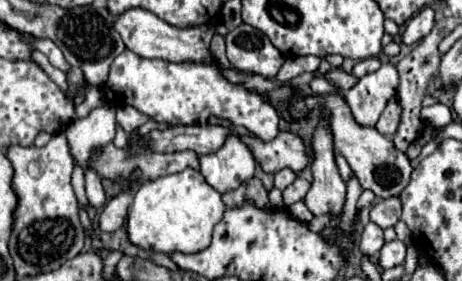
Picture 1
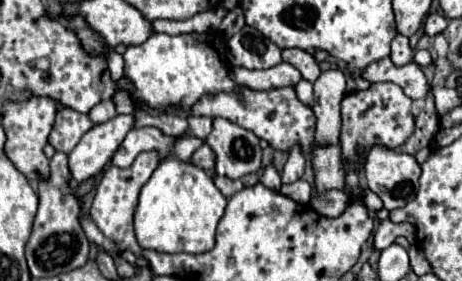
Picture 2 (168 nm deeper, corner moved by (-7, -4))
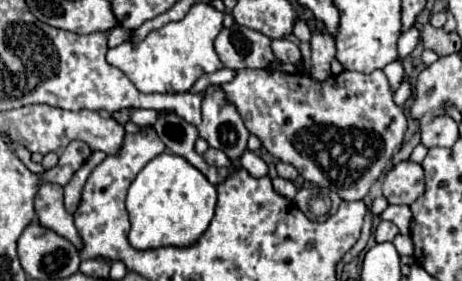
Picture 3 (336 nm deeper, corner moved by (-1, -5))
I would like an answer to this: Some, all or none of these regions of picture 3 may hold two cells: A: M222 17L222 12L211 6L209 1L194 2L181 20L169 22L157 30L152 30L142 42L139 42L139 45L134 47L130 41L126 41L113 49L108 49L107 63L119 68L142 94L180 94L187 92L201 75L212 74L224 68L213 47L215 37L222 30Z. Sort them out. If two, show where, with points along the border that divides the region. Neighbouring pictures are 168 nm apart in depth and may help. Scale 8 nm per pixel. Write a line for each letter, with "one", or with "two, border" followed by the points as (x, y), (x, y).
A: one

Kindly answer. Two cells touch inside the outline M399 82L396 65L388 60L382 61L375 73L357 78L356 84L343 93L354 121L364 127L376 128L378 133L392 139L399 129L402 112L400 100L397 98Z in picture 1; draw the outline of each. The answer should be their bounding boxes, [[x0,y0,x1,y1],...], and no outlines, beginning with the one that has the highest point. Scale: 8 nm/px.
[[343,60,399,128],[375,94,401,139]]

